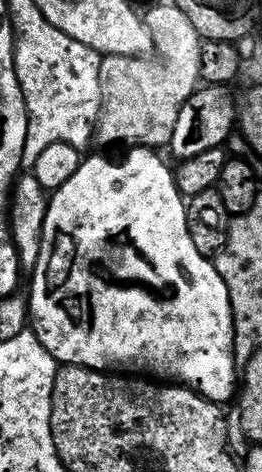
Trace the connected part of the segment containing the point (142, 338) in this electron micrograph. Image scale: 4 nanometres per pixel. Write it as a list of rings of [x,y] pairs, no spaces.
[[[133,148],[122,162],[108,162],[105,158],[86,157],[79,172],[63,184],[63,188],[52,191],[49,199],[47,220],[43,224],[43,244],[37,266],[31,271],[33,291],[27,294],[31,330],[38,340],[51,352],[58,363],[67,366],[82,366],[88,370],[120,372],[125,376],[148,376],[161,384],[183,386],[194,390],[209,402],[226,404],[239,394],[239,363],[235,352],[235,304],[229,295],[223,276],[217,271],[216,261],[195,248],[189,231],[189,212],[186,199],[181,197],[174,171],[160,158],[153,148]]]

